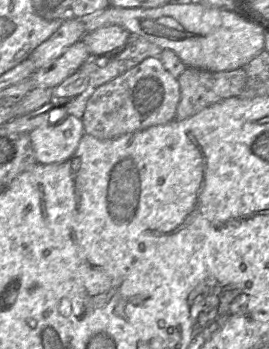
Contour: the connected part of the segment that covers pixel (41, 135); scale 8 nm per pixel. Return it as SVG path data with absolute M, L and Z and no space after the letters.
M69 115L63 122L35 128L29 135L37 163L62 163L76 151L84 135L83 121Z

